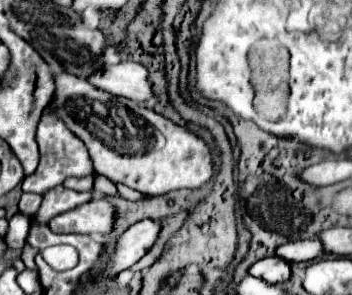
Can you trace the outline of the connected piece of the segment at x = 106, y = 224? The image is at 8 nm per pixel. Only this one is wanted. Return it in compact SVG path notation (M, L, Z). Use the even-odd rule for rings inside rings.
M92 199L66 213L60 213L48 221L52 231L60 233L98 233L106 235L112 231L112 205L102 199Z

